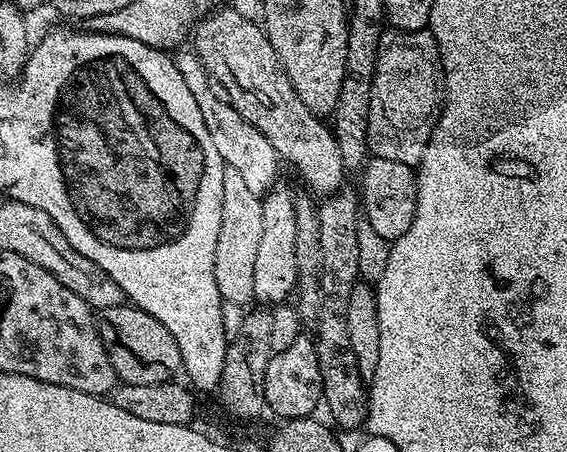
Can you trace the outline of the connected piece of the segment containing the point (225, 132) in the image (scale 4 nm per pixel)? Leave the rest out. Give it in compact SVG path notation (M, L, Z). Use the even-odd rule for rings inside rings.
M194 51L177 55L175 53L173 60L177 71L181 71L181 79L185 79L185 87L189 87L189 91L193 91L193 99L197 99L197 111L201 111L201 119L205 119L205 127L209 127L209 139L213 139L217 155L221 155L224 166L240 173L253 195L262 198L270 193L276 188L275 176L279 173L279 165L281 166L279 152L273 147L273 143L269 143L269 139L265 139L265 135L261 135L261 131L257 131L253 123L245 120L230 101L222 96L215 97L216 90L209 84L207 68Z

